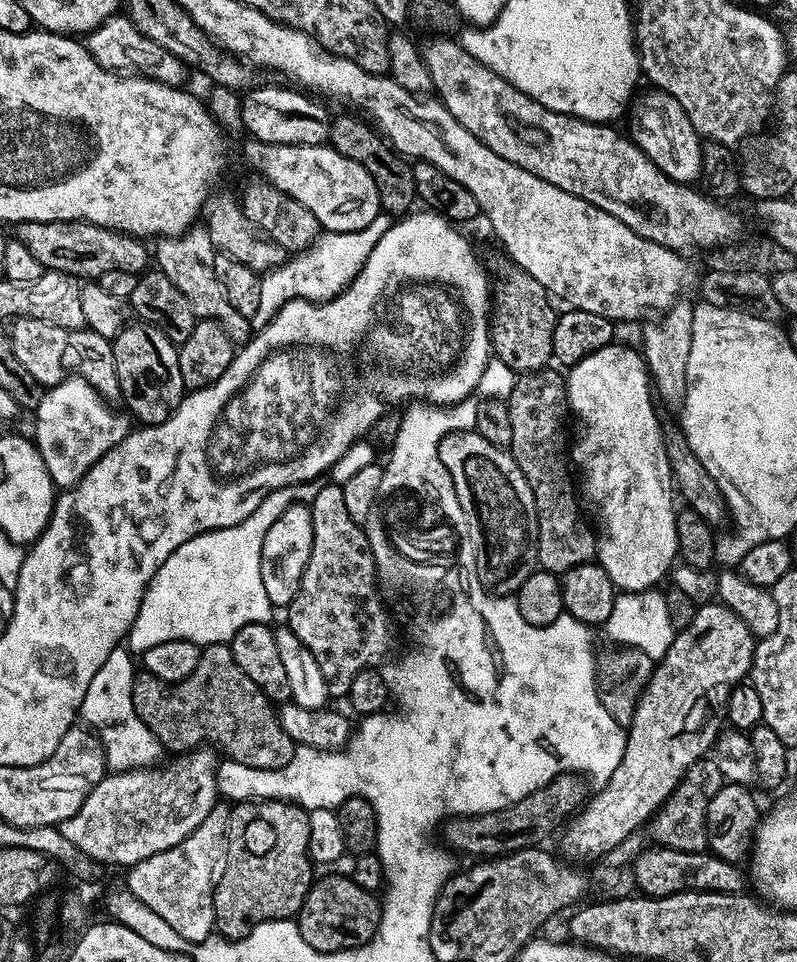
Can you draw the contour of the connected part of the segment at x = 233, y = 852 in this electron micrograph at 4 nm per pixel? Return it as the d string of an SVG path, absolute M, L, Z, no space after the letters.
M249 800L231 809L228 822L226 870L214 890L215 931L228 940L241 940L267 920L287 920L299 913L314 883L314 865L308 856L310 822L308 812L287 800Z

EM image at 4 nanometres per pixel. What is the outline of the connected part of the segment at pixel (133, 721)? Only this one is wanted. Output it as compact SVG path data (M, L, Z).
M127 647L115 648L102 662L98 674L94 674L94 682L90 682L90 690L86 690L86 698L82 702L79 715L83 723L100 737L100 745L104 747L104 762L112 772L129 772L135 768L150 768L161 763L162 746L156 735L138 718L132 701L132 668L133 653Z

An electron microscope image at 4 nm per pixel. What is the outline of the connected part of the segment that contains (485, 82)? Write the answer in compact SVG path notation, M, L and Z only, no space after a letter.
M433 35L422 44L419 51L440 103L446 106L446 110L450 110L450 114L454 114L454 118L458 118L462 126L466 126L466 130L470 130L470 134L474 134L474 138L478 138L478 142L490 146L490 150L506 158L506 162L514 162L514 166L558 186L558 190L566 190L566 194L574 194L606 210L606 214L614 214L614 218L618 218L618 222L626 222L626 226L630 226L634 234L650 242L658 242L658 246L677 250L711 250L735 244L745 235L744 224L738 213L728 209L731 207L712 199L695 187L679 184L662 174L662 170L658 170L658 166L650 162L646 153L625 133L623 136L616 126L595 124L577 116L567 116L534 102L534 98L510 86L506 78L482 66L482 62L478 62L478 58L474 58L455 39Z

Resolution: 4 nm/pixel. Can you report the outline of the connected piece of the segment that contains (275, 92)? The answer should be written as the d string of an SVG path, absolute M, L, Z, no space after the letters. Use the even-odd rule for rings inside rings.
M268 84L265 88L251 88L243 93L240 102L240 123L243 131L248 131L252 140L261 140L264 144L301 144L302 146L314 146L327 141L332 122L330 112L319 104L321 103L319 99L295 87L275 88L274 85Z

